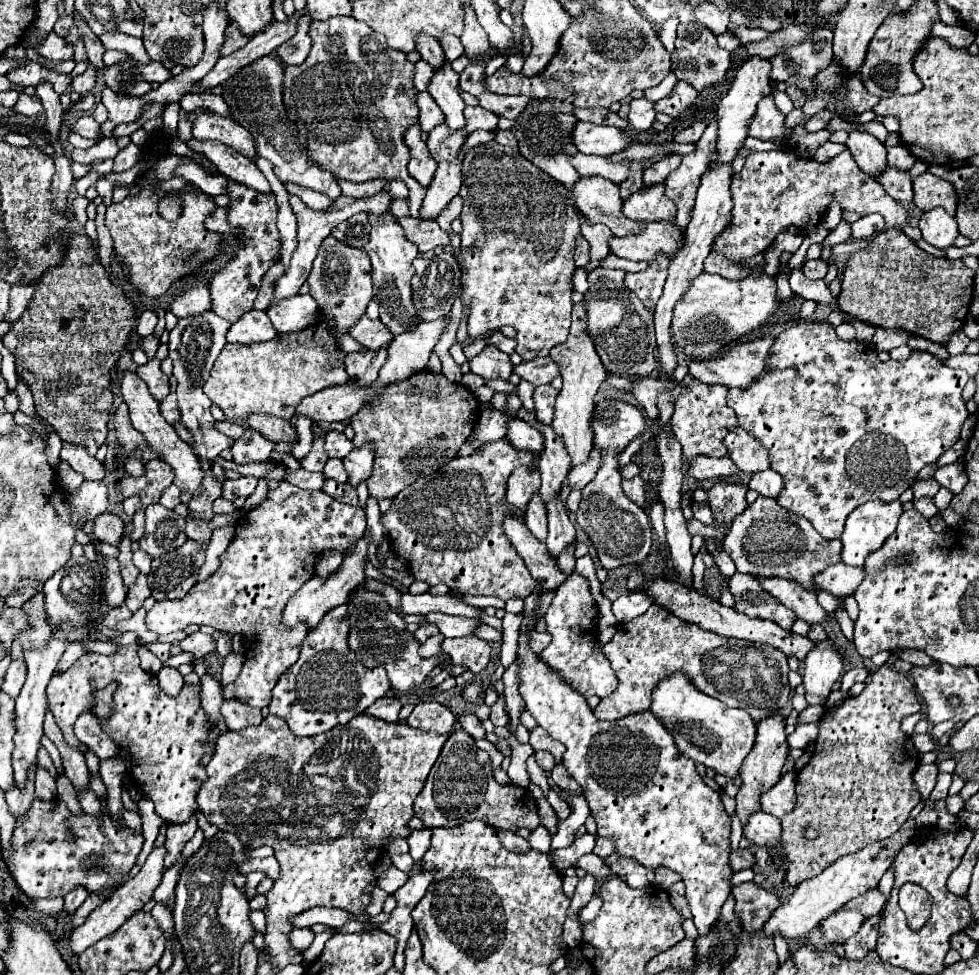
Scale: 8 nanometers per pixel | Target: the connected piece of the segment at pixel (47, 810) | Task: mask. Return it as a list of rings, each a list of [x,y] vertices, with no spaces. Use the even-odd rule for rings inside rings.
[[[34,798],[26,818],[16,822],[12,836],[14,852],[10,856],[10,870],[20,890],[24,890],[30,898],[52,898],[64,896],[74,886],[84,886],[88,892],[102,892],[110,896],[122,874],[128,874],[132,868],[144,838],[140,834],[132,834],[126,826],[118,828],[108,816],[106,802],[102,802],[102,812],[102,822],[98,822],[90,814],[76,816],[68,812],[66,804],[58,798],[50,802]],[[52,840],[60,842],[54,844]]]

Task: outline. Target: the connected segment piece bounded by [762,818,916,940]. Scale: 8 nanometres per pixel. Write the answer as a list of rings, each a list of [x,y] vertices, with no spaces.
[[[908,818],[902,824],[902,830],[898,830],[894,836],[878,840],[874,844],[868,844],[866,848],[846,854],[842,858],[838,858],[832,866],[828,866],[822,874],[804,880],[796,886],[794,894],[790,896],[790,900],[786,904],[782,904],[772,918],[764,924],[764,934],[768,936],[782,936],[782,938],[790,938],[790,940],[800,940],[806,934],[810,934],[812,930],[816,930],[822,920],[826,920],[830,914],[834,914],[834,910],[842,908],[850,898],[858,898],[862,894],[866,894],[866,890],[872,890],[874,886],[878,886],[880,878],[884,876],[884,872],[890,868],[890,864],[894,862],[894,856],[902,850],[902,846],[906,846],[910,842],[910,838],[914,836],[916,824],[914,818]]]

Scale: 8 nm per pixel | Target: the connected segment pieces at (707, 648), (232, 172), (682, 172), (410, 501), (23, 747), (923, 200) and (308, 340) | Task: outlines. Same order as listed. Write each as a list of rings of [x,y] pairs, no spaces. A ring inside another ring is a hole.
[[[652,604],[646,614],[620,624],[602,652],[610,660],[620,682],[614,694],[602,698],[594,708],[594,716],[600,720],[620,720],[630,714],[648,712],[654,686],[670,674],[690,676],[698,690],[722,700],[730,708],[744,708],[756,722],[784,710],[790,696],[786,654],[762,642],[722,638],[720,634],[702,630],[694,622],[680,620],[658,604]]]
[[[192,138],[192,140],[188,140],[188,146],[196,152],[204,154],[228,178],[232,178],[236,182],[242,182],[244,186],[250,186],[250,188],[254,188],[262,194],[272,194],[272,188],[270,188],[266,176],[258,170],[254,160],[234,152],[232,148],[228,148],[220,142],[212,142],[212,140],[204,140],[204,142],[198,140],[196,142]]]
[[[714,118],[702,138],[698,140],[698,152],[684,156],[682,164],[670,174],[670,178],[666,178],[664,186],[666,186],[666,196],[670,200],[674,200],[674,204],[678,206],[676,212],[676,226],[680,230],[684,230],[690,222],[690,212],[694,208],[694,198],[696,198],[696,188],[700,184],[700,176],[704,174],[704,170],[710,164],[710,152],[714,150],[714,138],[718,136],[718,118]]]
[[[506,438],[484,442],[472,456],[456,456],[444,468],[416,480],[392,500],[380,522],[394,554],[408,562],[416,580],[424,580],[430,586],[446,584],[460,594],[482,594],[502,600],[526,598],[530,594],[534,580],[502,532],[504,516],[510,510],[518,514],[506,502],[506,480],[522,464],[532,464],[532,452],[514,450]]]
[[[62,632],[50,636],[48,644],[44,650],[24,650],[24,660],[28,666],[28,676],[26,682],[16,698],[16,734],[14,734],[14,754],[12,754],[12,766],[14,766],[14,780],[18,786],[26,784],[26,774],[30,772],[32,764],[38,764],[38,750],[42,748],[40,740],[44,736],[44,714],[48,710],[48,700],[46,700],[46,686],[48,680],[52,678],[58,660],[62,658],[62,652],[66,648],[66,638]]]
[[[924,172],[914,180],[914,204],[920,210],[934,210],[942,206],[954,216],[958,208],[958,194],[952,182]]]
[[[324,322],[312,324],[302,332],[286,334],[282,340],[260,342],[254,346],[226,344],[214,362],[210,378],[204,382],[204,392],[224,410],[226,418],[234,422],[244,420],[252,412],[290,420],[294,406],[306,396],[348,380],[344,356],[346,354],[336,348],[336,340]]]

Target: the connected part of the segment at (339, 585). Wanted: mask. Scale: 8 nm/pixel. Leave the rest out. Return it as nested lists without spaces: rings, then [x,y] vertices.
[[[360,538],[356,548],[344,556],[340,568],[328,576],[328,580],[320,580],[318,576],[312,576],[286,604],[284,608],[284,614],[282,614],[282,626],[290,628],[290,626],[296,626],[300,622],[306,624],[308,630],[314,630],[318,626],[318,622],[324,618],[326,612],[330,612],[332,608],[340,606],[340,604],[346,604],[350,592],[366,578],[364,576],[364,560],[366,560],[366,540]]]

